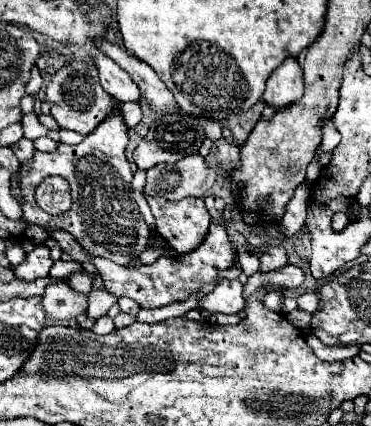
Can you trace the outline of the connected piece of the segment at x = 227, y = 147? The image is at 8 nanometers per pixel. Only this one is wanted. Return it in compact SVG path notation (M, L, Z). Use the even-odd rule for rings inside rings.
M221 137L219 141L213 143L211 153L207 155L207 161L211 161L211 165L219 163L223 169L237 169L237 165L239 165L239 147L233 145L231 141L227 141L225 137Z

